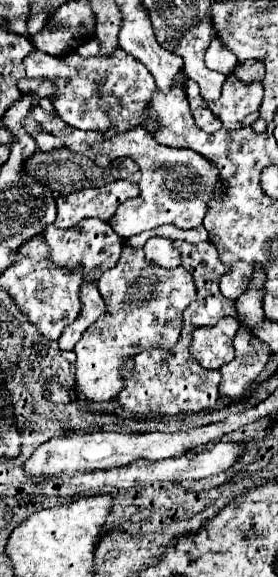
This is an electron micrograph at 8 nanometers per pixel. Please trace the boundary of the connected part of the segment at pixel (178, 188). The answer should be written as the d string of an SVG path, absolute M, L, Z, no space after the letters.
M35 107L31 115L45 131L63 139L71 151L89 157L101 167L109 165L111 157L129 157L139 165L143 173L139 181L141 193L139 197L125 201L111 221L113 231L119 237L125 235L123 239L165 223L173 223L179 229L199 227L207 213L207 201L221 189L219 177L215 177L215 169L211 169L211 165L207 165L207 161L203 161L199 153L191 153L191 149L171 149L159 145L145 129L131 129L131 133L119 133L115 141L103 141L101 131L71 129L69 125L63 125L63 121L59 121L59 115L47 115L41 107Z

